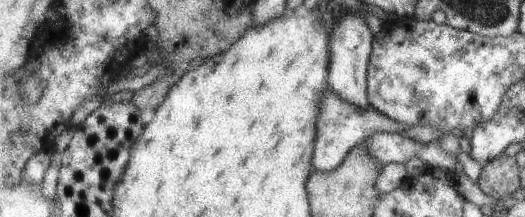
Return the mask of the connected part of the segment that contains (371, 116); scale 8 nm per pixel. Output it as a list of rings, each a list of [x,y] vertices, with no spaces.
[[[329,86],[327,96],[323,96],[322,111],[318,116],[318,138],[314,152],[313,164],[315,171],[331,172],[339,168],[351,149],[377,133],[399,133],[410,129],[406,124],[383,114],[372,105],[360,107],[347,102],[342,96],[337,96]]]

